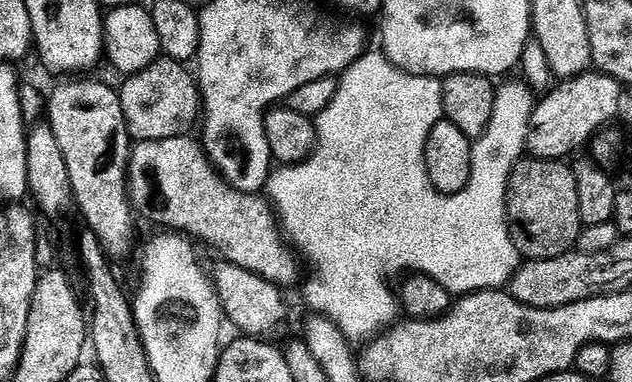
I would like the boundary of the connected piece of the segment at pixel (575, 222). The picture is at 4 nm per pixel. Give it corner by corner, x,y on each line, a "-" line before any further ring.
526,159
515,168
509,189
504,194
510,212
510,238
523,258
551,261
565,257
577,246
584,228
580,219
580,194
576,191
576,175
565,160
540,161

